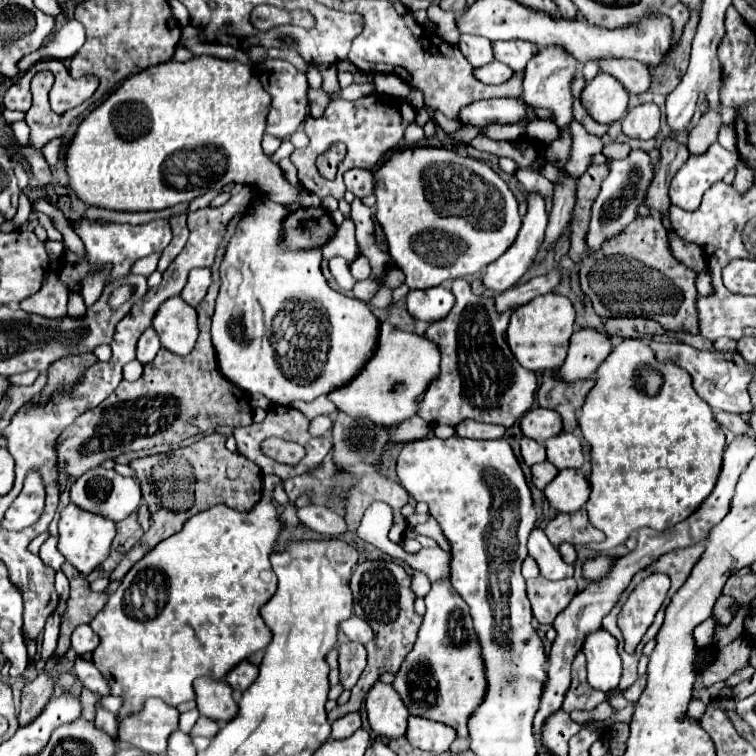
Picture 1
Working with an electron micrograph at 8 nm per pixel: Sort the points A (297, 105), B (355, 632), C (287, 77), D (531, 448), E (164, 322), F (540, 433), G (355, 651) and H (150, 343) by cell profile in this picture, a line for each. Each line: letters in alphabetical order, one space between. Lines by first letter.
A C
B
D
E
F
G
H

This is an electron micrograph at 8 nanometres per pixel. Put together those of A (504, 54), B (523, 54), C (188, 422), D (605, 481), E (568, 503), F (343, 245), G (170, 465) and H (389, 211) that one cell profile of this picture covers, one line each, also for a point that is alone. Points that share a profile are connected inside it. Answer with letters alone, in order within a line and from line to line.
A B
C
D
E
F
G
H

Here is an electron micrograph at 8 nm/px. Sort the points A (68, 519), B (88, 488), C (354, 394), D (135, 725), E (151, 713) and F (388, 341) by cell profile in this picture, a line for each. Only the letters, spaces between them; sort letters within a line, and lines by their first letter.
A
B
C F
D E

